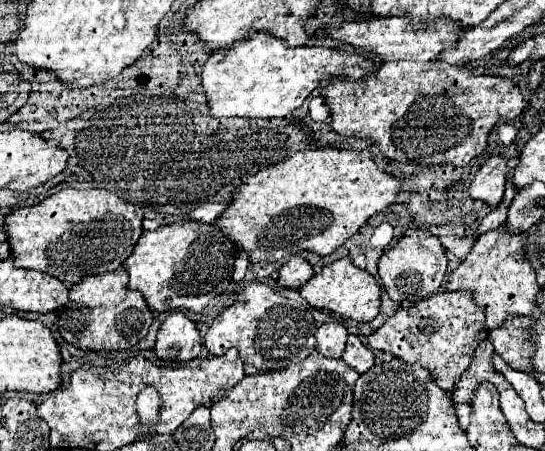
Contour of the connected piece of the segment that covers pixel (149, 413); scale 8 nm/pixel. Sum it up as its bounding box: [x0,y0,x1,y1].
[136,386,160,424]

